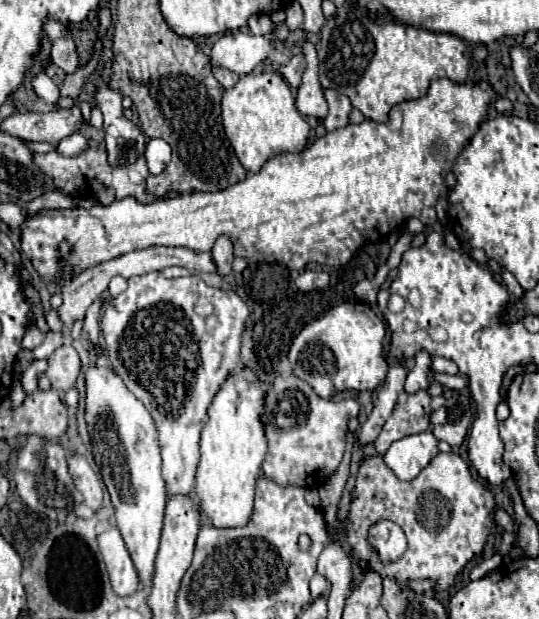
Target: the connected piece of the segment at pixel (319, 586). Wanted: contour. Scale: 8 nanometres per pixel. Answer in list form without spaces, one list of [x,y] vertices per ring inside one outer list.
[[[315,574],[310,580],[310,592],[314,599],[321,596],[329,587],[329,582],[320,574]]]

